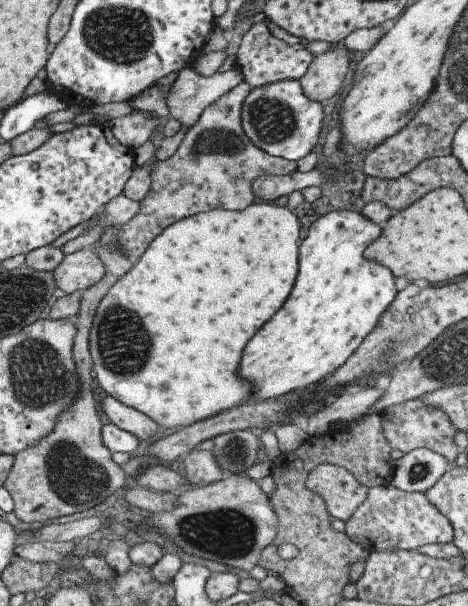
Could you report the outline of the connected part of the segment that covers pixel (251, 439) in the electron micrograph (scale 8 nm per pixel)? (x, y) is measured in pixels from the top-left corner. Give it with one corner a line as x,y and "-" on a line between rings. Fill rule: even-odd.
240,429
222,433
212,438
210,455
218,463
223,474
240,473
254,464
258,464
258,453
263,449
257,432

